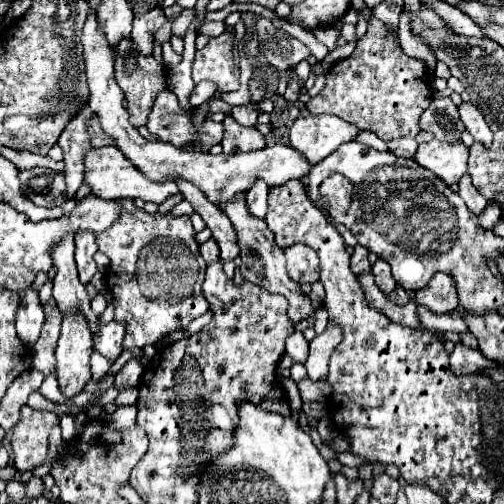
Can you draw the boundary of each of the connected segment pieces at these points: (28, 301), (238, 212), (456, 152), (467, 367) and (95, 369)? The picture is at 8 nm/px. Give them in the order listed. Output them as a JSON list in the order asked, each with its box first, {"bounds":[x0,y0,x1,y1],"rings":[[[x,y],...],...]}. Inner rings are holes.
[{"bounds":[17,289,45,347],"rings":[[[27,289],[25,299],[21,301],[21,307],[17,311],[17,335],[19,335],[19,339],[27,347],[33,347],[41,335],[43,323],[45,323],[43,305],[39,305],[37,293],[33,289]]]},{"bounds":[221,191,313,323],"rings":[[[243,191],[237,193],[231,201],[225,201],[221,207],[223,207],[223,213],[231,219],[233,227],[235,227],[235,233],[237,233],[237,243],[239,243],[239,249],[241,249],[239,255],[241,255],[241,273],[243,273],[243,277],[249,279],[249,281],[255,281],[263,289],[269,289],[271,293],[285,295],[289,299],[289,317],[291,317],[293,323],[299,323],[301,319],[309,317],[313,313],[309,297],[305,293],[301,293],[299,283],[295,283],[287,277],[287,271],[283,269],[283,253],[275,245],[273,233],[267,227],[265,219],[255,217],[255,215],[249,213],[245,193]]]},{"bounds":[415,139,469,185],"rings":[[[439,139],[421,143],[415,153],[415,161],[421,167],[433,171],[443,181],[447,181],[447,185],[457,183],[467,173],[467,157],[469,149],[463,141],[439,141]]]},{"bounds":[449,345,499,375],"rings":[[[455,345],[455,351],[449,355],[449,369],[455,375],[477,373],[479,369],[491,367],[491,365],[499,365],[499,363],[487,361],[487,357],[483,357],[483,353],[479,349],[471,349],[465,345]]]},{"bounds":[91,351,111,381],"rings":[[[93,351],[91,353],[91,373],[93,373],[93,381],[97,381],[99,377],[103,377],[111,367],[111,361],[107,357],[103,357],[101,353]]]}]

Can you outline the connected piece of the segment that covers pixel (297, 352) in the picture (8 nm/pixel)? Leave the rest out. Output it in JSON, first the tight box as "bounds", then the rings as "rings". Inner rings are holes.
{"bounds":[287,331,309,363],"rings":[[[295,331],[293,335],[287,337],[287,355],[297,361],[297,363],[305,363],[307,361],[307,353],[309,353],[309,343],[305,341],[303,333]]]}

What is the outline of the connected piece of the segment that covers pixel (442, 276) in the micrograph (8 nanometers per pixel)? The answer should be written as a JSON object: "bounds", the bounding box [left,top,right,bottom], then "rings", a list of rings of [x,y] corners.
{"bounds":[415,273,457,315],"rings":[[[435,273],[425,289],[417,291],[415,301],[437,315],[453,313],[457,309],[455,281],[447,273]]]}

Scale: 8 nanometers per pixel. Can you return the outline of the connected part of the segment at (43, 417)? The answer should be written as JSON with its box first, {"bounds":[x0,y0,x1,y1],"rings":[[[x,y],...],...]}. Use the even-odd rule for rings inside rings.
{"bounds":[11,405,57,471],"rings":[[[27,405],[21,409],[21,419],[11,427],[11,447],[19,471],[31,471],[43,465],[49,453],[49,433],[57,425],[57,413],[37,411]]]}

